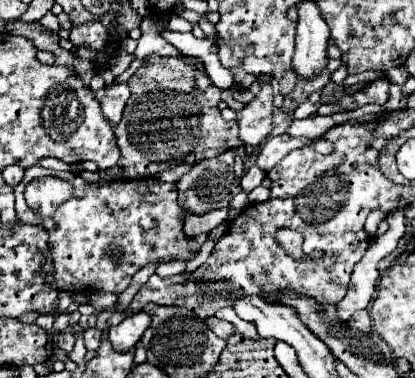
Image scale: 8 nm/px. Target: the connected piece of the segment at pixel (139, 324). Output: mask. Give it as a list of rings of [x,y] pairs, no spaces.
[[[136,312],[134,316],[126,316],[120,324],[110,326],[108,338],[116,352],[128,352],[150,326],[150,316],[146,312]]]

